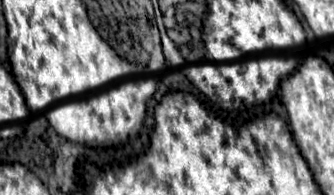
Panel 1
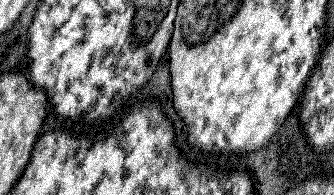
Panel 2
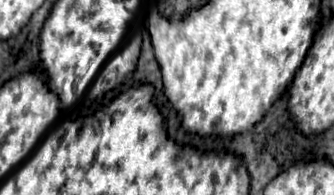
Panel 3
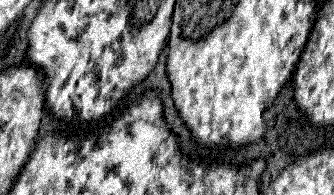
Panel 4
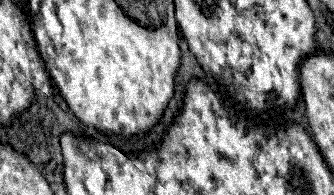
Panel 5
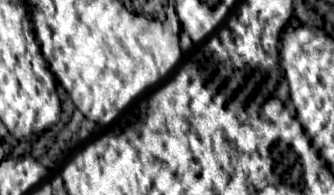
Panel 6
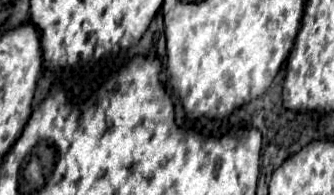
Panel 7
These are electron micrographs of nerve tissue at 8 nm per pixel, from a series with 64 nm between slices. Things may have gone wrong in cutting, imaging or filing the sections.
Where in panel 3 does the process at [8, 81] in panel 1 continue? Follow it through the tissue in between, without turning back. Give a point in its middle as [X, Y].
[326, 83]

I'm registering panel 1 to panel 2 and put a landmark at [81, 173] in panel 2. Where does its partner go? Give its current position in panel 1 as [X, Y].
[248, 156]

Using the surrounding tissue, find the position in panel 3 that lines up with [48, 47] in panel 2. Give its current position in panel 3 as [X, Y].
[60, 57]

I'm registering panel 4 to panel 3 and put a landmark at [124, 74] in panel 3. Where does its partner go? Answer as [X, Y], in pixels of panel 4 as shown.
[133, 93]

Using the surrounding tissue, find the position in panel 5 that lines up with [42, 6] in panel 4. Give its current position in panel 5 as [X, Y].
[302, 2]

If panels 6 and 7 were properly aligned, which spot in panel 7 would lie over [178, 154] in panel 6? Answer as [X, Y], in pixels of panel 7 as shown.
[146, 163]

